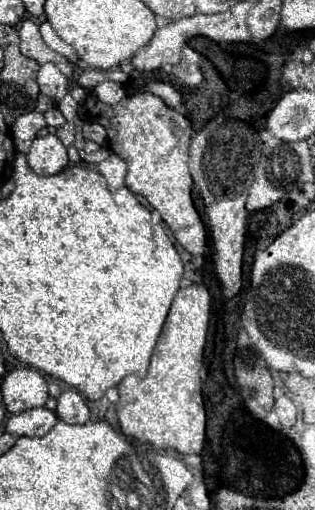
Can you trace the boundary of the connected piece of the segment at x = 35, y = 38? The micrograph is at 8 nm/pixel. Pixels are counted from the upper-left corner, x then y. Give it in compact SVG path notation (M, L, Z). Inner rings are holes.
M25 16L19 24L19 52L39 64L45 64L45 62L53 62L61 72L69 74L69 60L59 56L57 52L49 50L43 40L41 40L41 32L39 32L39 24L31 18L31 16Z

